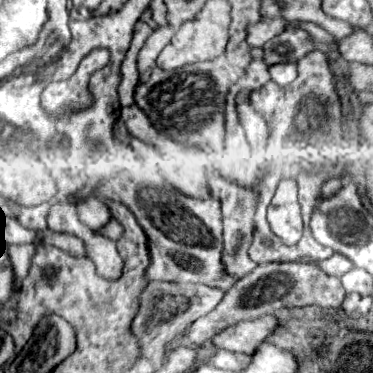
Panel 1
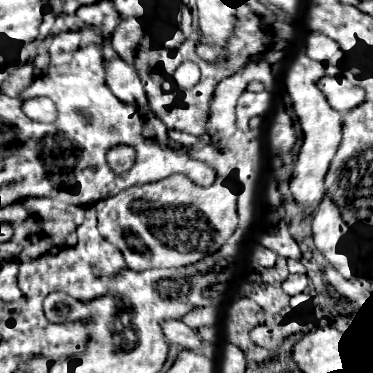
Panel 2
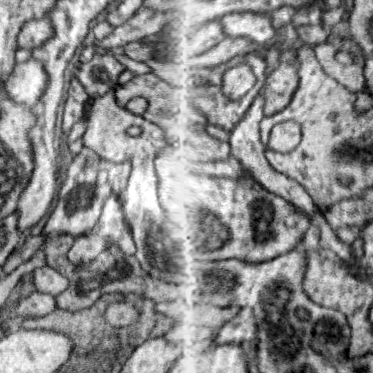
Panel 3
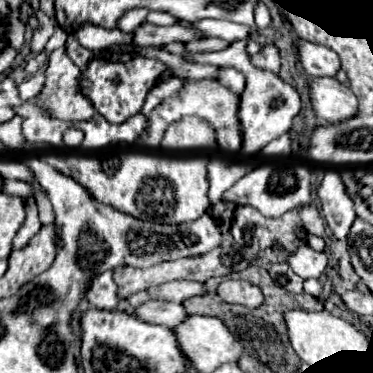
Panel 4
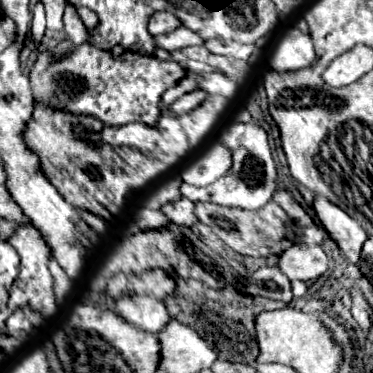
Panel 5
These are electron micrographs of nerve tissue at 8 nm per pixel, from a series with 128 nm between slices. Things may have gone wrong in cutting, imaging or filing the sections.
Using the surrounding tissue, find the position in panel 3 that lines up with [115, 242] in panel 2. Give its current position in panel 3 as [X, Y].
[273, 248]

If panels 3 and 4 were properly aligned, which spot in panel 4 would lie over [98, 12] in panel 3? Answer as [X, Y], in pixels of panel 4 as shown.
[277, 15]

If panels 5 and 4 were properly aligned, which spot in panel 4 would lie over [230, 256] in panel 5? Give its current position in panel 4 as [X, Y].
[246, 252]

